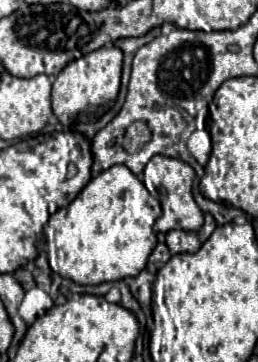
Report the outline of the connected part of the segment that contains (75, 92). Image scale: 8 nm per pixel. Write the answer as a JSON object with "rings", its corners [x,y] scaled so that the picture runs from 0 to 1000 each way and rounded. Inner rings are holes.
{"rings":[[[395,130],[264,174],[202,235],[202,307],[240,345],[279,345],[318,312],[349,312],[349,329],[380,323],[395,301],[419,301],[465,251],[473,146],[457,130]]]}

